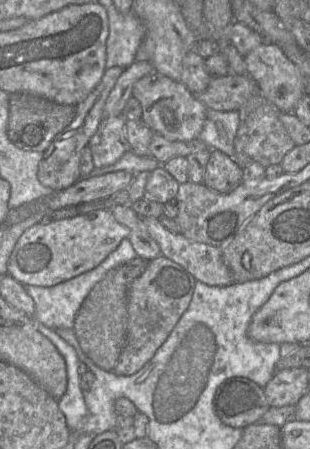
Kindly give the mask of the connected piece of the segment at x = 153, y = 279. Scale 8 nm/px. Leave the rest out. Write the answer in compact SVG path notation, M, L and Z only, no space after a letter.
M161 255L151 260L144 273L129 285L126 344L113 370L116 375L133 375L154 357L187 310L195 283L196 279L182 266Z

